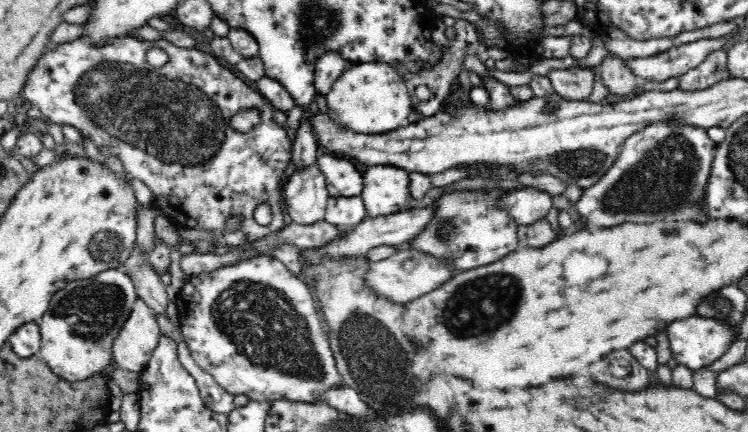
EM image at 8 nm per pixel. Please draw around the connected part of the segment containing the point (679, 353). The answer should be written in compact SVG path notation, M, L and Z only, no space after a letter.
M690 316L690 318L678 318L674 320L668 330L668 350L672 360L676 360L682 366L688 366L693 372L710 366L715 360L718 360L730 347L732 331L728 325L718 323L714 319L698 318L698 316Z

